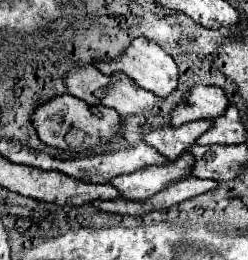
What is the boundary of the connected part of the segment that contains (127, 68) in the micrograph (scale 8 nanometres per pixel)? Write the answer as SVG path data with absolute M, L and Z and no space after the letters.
M144 38L132 40L132 44L128 46L126 54L120 60L108 62L108 64L96 64L96 66L106 76L114 76L118 72L128 76L138 88L144 88L144 90L156 94L158 98L168 98L178 86L178 66L176 66L176 62L158 44L146 42Z

